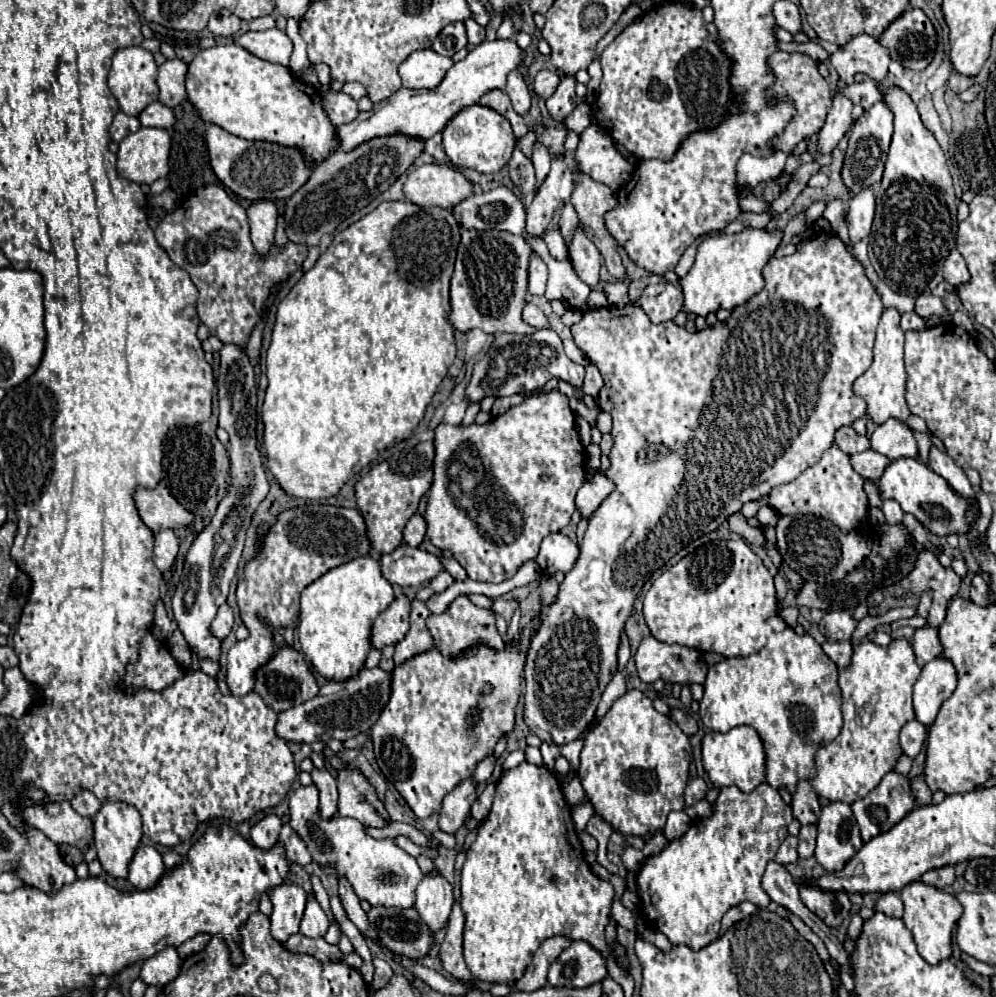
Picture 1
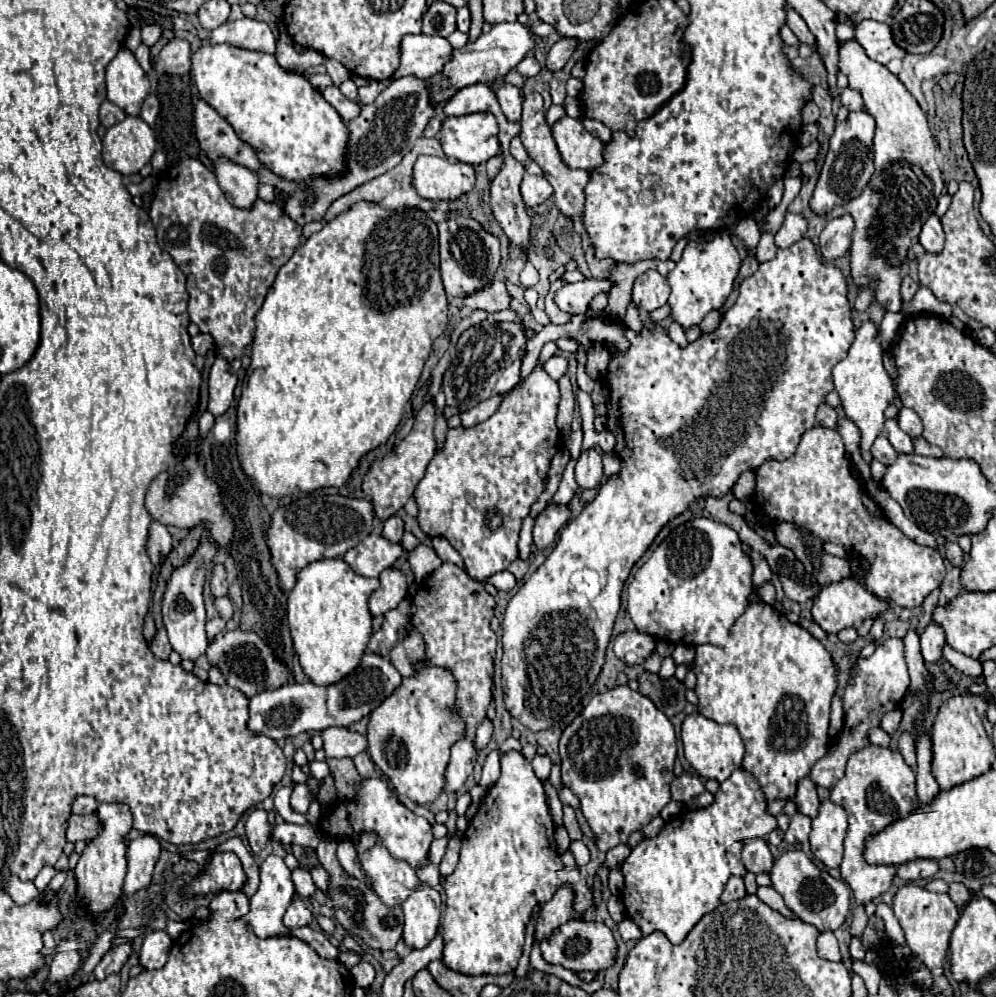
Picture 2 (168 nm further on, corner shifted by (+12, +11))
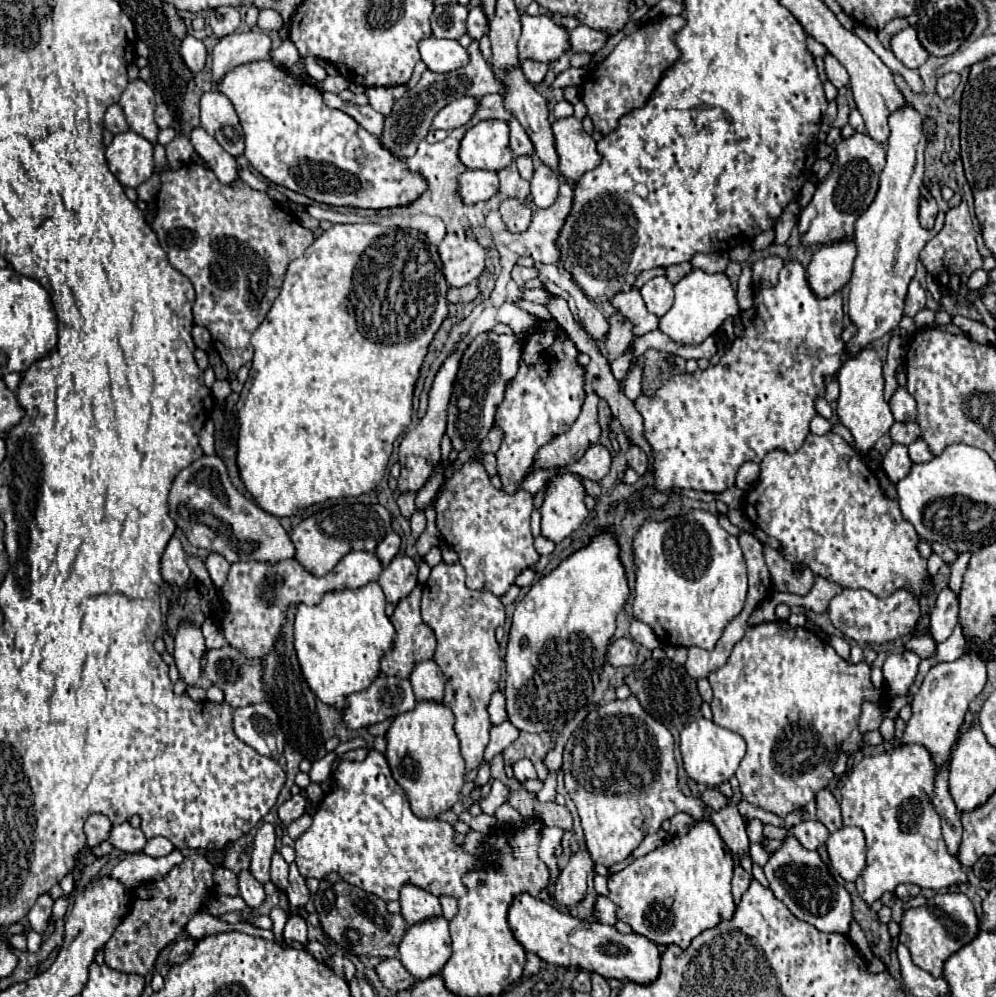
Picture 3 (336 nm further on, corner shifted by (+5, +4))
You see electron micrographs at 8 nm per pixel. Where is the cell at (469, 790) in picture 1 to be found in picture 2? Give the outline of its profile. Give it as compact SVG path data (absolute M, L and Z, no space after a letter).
M444 562L432 576L426 578L418 594L412 598L410 620L418 632L422 632L426 642L426 660L434 666L448 668L456 682L456 706L466 722L466 736L452 746L452 756L444 772L444 792L458 792L468 780L474 764L476 750L472 736L486 716L492 688L494 654L496 654L496 634L490 628L494 616L494 598L486 594L484 584L472 580L458 566Z

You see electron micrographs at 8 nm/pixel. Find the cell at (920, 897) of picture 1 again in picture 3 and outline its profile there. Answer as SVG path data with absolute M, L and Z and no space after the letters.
M937 893L935 897L927 899L925 905L905 911L903 921L901 921L899 943L903 943L909 949L911 959L917 967L925 969L933 977L941 977L945 961L955 951L959 951L961 947L971 943L977 937L977 933L979 933L979 921L977 921L973 903L963 893L959 893L959 895Z

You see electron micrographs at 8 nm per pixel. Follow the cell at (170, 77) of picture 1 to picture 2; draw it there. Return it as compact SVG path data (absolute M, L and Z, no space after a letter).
M172 40L154 58L154 70L158 74L174 74L174 76L188 74L190 54L192 50L186 40Z

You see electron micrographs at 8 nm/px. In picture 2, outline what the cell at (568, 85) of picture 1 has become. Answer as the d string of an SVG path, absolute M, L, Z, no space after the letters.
M560 38L548 52L548 58L546 58L546 70L554 72L554 62L556 60L568 60L572 56L572 52L576 50L578 46L578 40L568 40L568 38Z

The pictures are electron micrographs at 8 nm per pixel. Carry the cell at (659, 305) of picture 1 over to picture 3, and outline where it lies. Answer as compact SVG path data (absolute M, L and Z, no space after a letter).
M653 277L647 281L641 287L641 295L647 309L657 317L663 317L673 305L673 285L667 281L667 277Z

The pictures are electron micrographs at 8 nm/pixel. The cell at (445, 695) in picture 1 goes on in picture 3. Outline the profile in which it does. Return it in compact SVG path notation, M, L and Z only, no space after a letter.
M417 701L413 711L397 715L387 731L385 757L417 817L435 819L459 801L465 783L465 761L459 753L459 739L453 731L451 709L445 703Z

